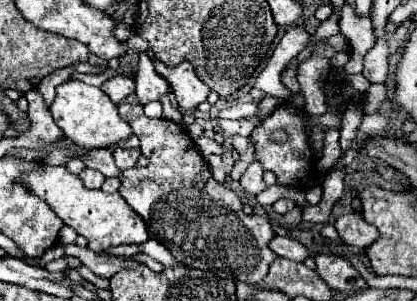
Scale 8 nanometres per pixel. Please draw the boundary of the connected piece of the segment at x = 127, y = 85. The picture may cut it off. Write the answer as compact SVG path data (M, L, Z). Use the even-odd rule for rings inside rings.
M116 75L108 81L102 83L102 91L114 101L114 103L120 103L124 97L128 97L130 93L134 93L136 85L134 85L134 79L126 77L126 75Z

